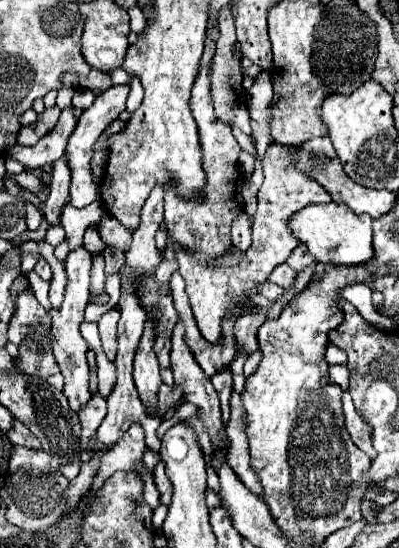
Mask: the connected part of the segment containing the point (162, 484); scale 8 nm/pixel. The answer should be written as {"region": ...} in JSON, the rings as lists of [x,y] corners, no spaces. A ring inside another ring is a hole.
{"region":[[[163,461],[157,463],[153,473],[155,473],[155,485],[157,485],[157,489],[159,489],[160,493],[160,504],[169,506],[171,503],[173,487],[169,477],[167,477],[165,463],[163,463]],[[159,471],[161,471],[161,477],[159,477]]]}

